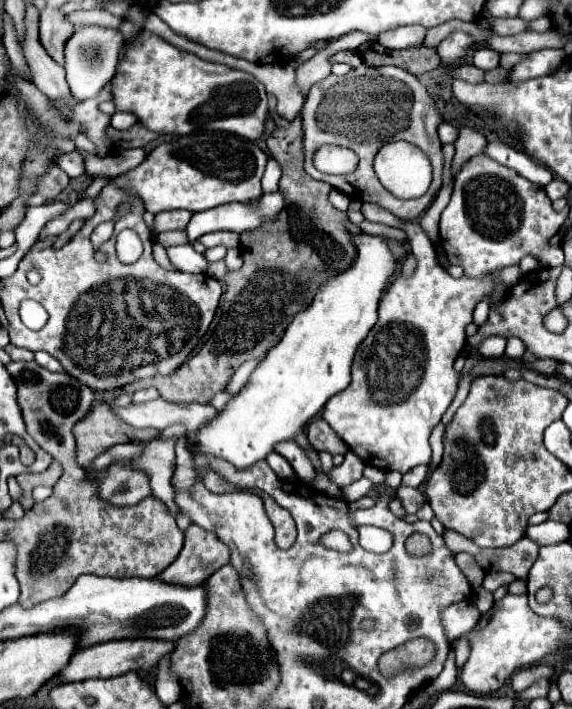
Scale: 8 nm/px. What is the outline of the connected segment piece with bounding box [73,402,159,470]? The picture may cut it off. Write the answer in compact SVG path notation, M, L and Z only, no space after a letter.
M97 404L83 420L73 428L77 440L77 464L85 470L91 466L95 456L109 450L121 442L149 442L159 436L157 430L137 430L125 424L123 420L107 420L107 404Z

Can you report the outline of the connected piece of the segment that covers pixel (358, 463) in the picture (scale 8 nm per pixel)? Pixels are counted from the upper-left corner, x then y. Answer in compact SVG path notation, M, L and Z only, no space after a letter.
M349 450L345 454L345 462L341 466L333 466L331 472L327 472L327 476L331 482L337 482L343 488L343 486L359 480L363 476L363 468L365 468L365 462Z

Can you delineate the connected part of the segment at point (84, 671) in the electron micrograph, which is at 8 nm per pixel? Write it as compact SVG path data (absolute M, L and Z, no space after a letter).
M133 638L133 640L121 640L121 642L105 642L89 648L81 648L73 654L71 662L61 670L61 678L67 682L75 680L87 680L87 678L109 678L109 676L121 676L125 672L137 670L139 674L151 674L151 670L159 664L163 656L173 652L175 642L159 642L153 638Z

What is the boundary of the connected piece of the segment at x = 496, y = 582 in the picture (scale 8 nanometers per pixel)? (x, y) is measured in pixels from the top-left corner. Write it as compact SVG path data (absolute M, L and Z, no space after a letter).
M487 572L485 580L483 580L483 588L489 592L495 592L501 584L511 584L515 578L507 572Z

